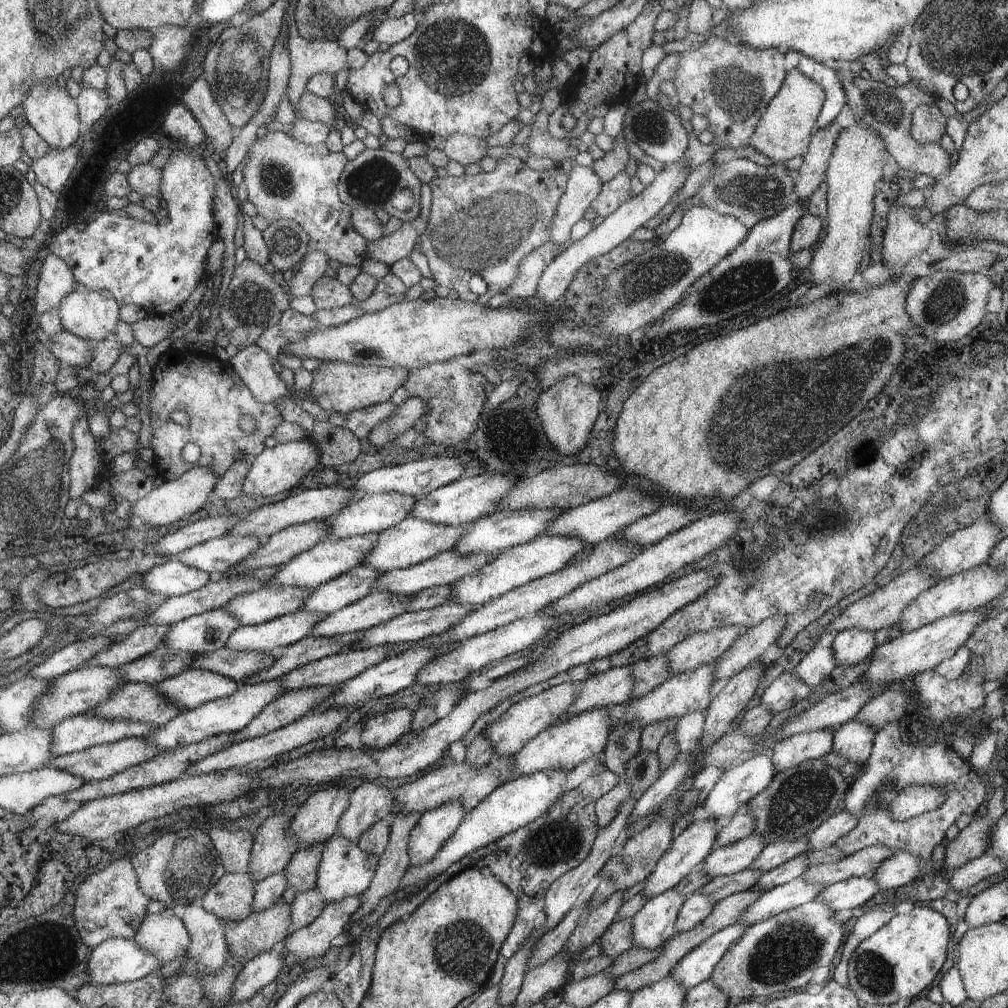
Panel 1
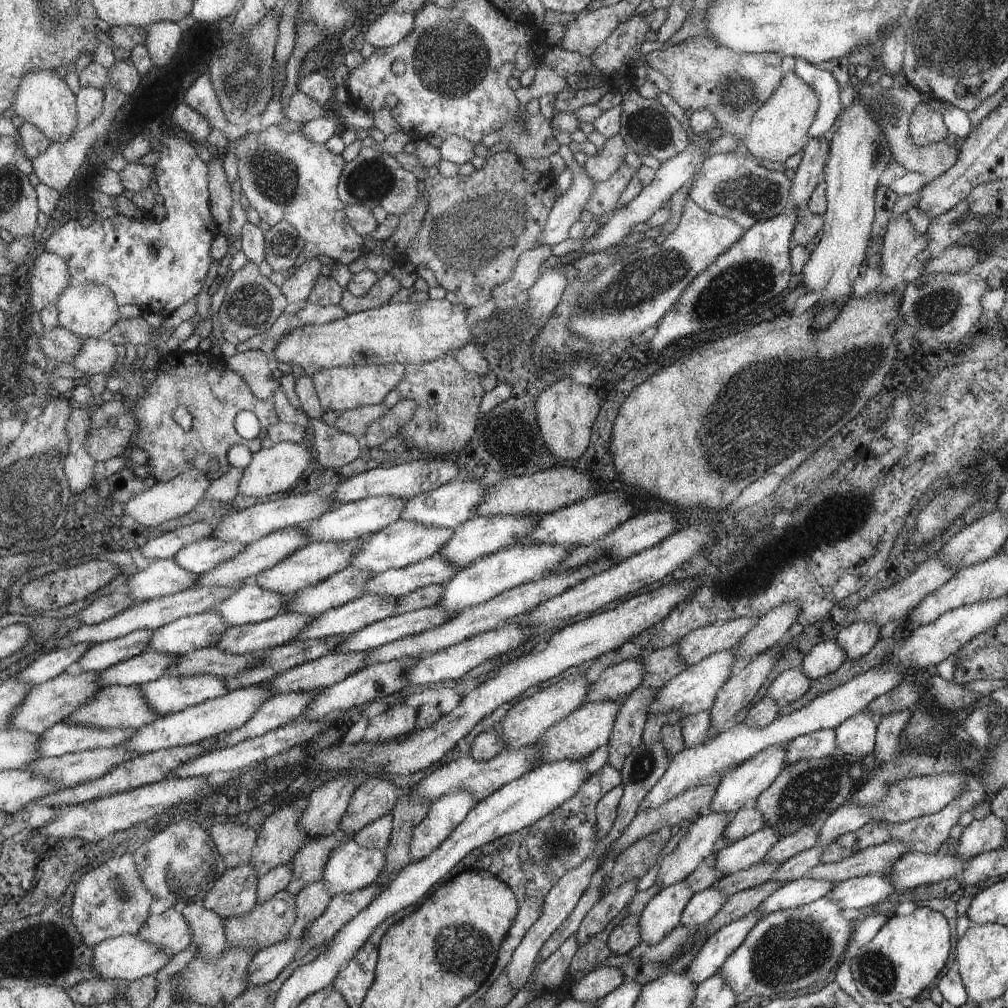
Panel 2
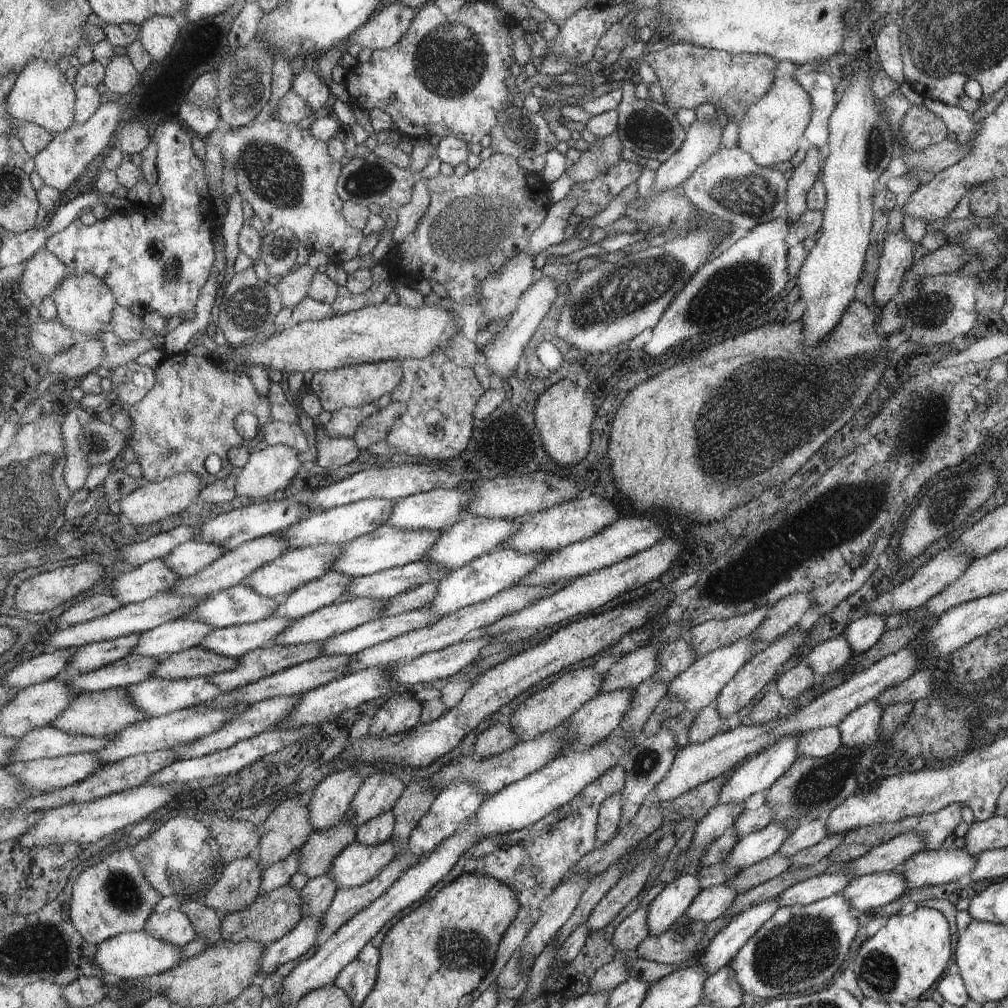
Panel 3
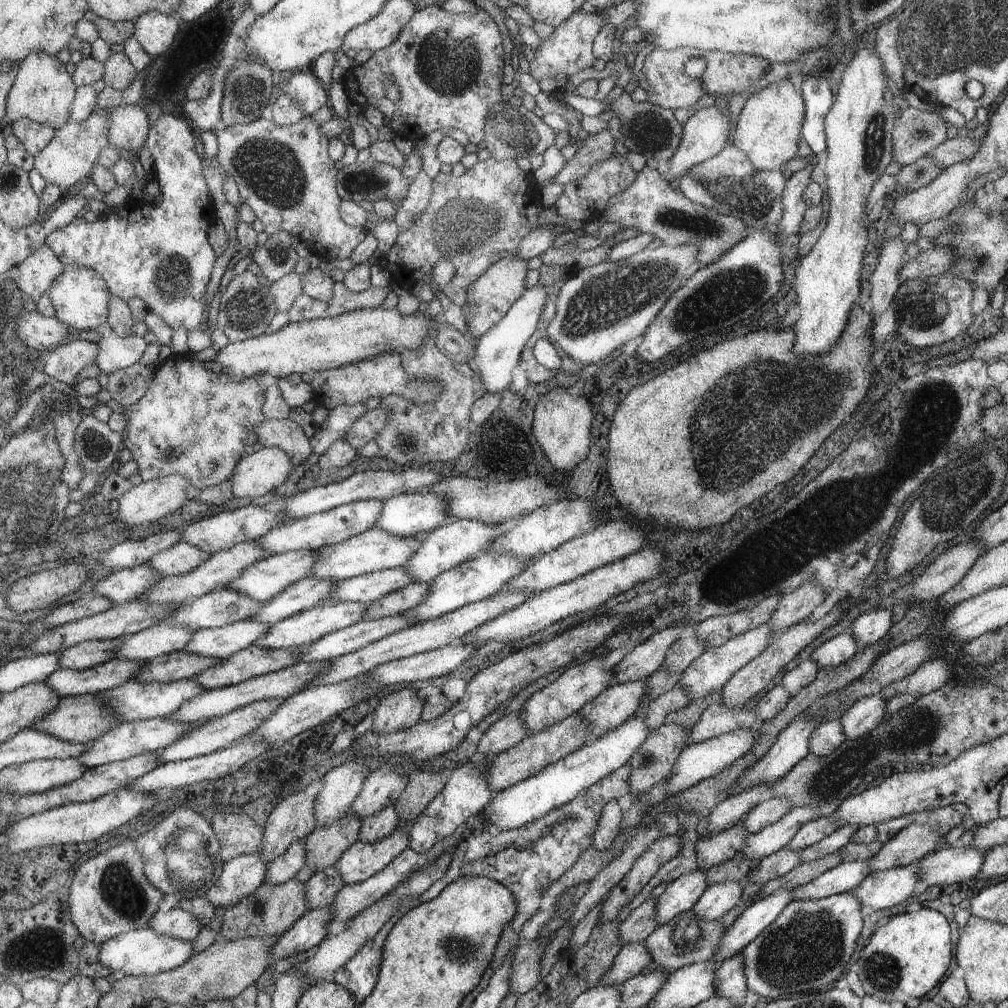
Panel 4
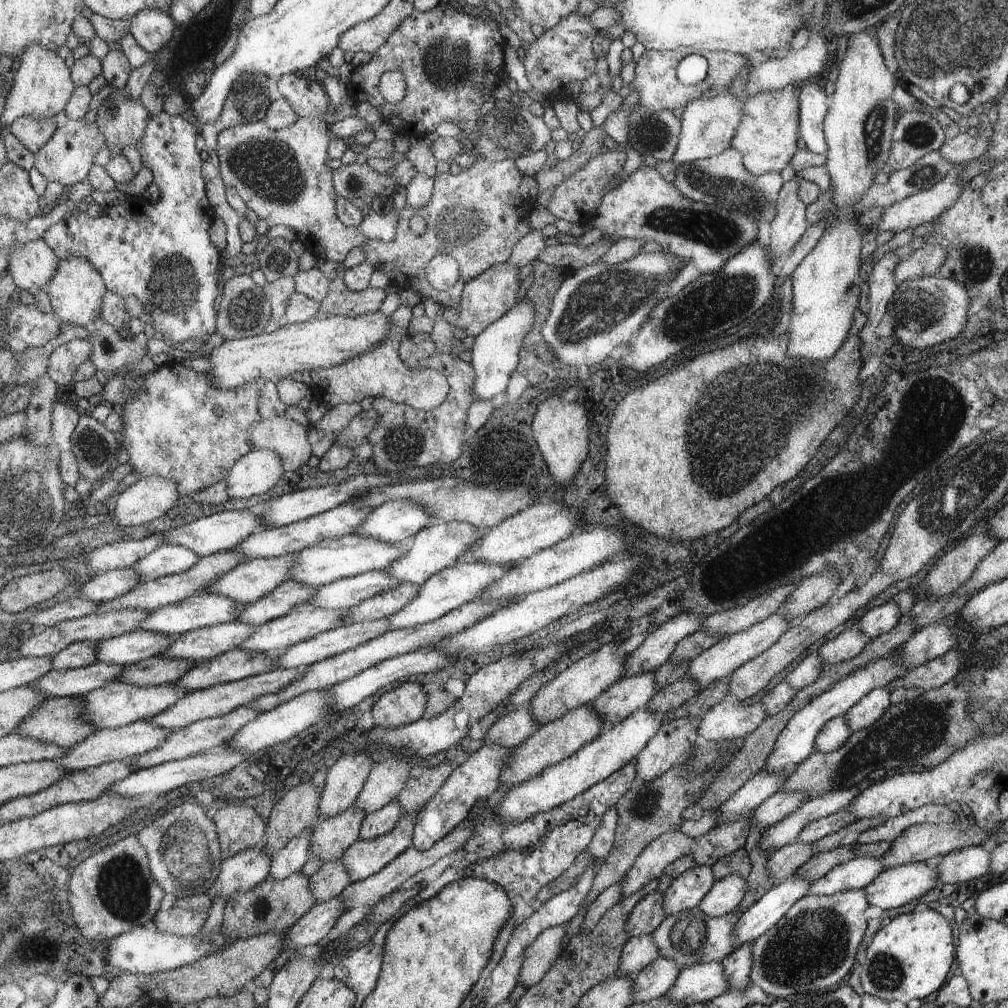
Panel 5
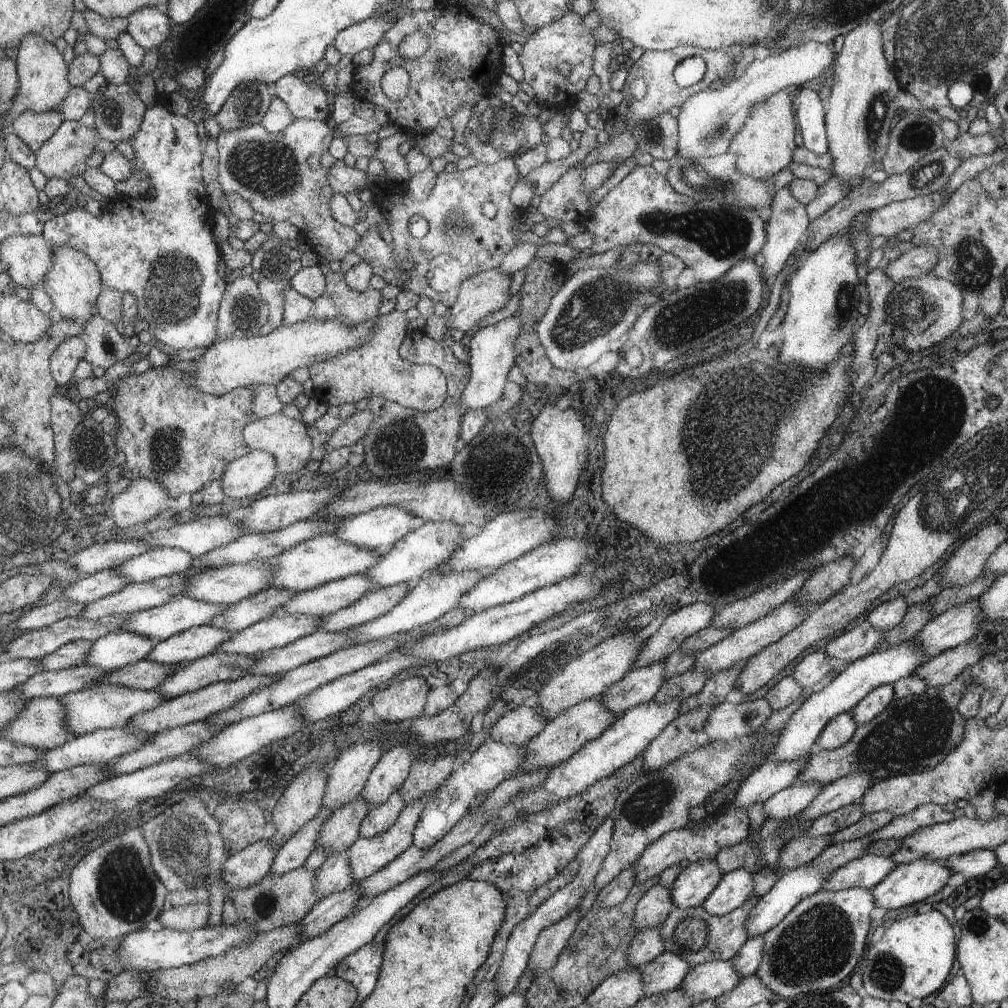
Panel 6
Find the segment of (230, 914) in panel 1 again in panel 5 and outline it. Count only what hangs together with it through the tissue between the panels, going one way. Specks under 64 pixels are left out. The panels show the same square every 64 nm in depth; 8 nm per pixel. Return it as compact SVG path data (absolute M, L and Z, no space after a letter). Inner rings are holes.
M245 850L236 856L227 858L221 866L221 874L212 883L207 895L214 898L224 898L230 902L234 894L250 892L258 886L270 870L271 858L262 850Z

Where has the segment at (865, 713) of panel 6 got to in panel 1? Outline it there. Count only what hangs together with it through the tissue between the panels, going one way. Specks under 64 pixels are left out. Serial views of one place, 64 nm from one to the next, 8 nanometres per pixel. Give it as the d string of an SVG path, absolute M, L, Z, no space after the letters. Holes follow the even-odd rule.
M846 721L833 734L832 753L838 753L862 768L869 759L874 742L874 730L866 722Z

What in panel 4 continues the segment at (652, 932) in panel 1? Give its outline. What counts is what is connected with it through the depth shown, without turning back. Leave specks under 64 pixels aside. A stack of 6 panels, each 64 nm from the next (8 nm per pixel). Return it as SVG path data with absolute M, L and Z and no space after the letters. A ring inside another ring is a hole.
M698 868L669 882L666 890L656 899L658 926L664 926L676 919L682 912L688 912L705 894L708 887L706 871Z

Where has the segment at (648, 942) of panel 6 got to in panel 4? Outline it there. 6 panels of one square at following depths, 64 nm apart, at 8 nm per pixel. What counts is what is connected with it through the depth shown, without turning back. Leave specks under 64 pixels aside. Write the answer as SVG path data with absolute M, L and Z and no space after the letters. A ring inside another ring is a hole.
M644 942L642 944L625 944L617 956L616 962L605 972L605 976L598 980L598 984L621 986L629 978L642 973L652 962L653 956L650 956L650 951Z

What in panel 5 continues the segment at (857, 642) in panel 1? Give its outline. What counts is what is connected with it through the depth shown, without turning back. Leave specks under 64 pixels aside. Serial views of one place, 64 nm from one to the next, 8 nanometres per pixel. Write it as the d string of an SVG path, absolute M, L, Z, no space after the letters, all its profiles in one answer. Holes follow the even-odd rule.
M891 601L869 610L861 616L856 627L864 636L870 636L870 640L874 640L892 630L900 617L898 604Z

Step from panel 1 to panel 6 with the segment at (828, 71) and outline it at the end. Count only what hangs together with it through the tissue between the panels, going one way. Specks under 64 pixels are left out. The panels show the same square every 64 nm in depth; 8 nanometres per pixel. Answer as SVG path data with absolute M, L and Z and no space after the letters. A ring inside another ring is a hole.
M801 88L795 98L798 128L801 128L802 142L808 150L820 155L828 152L825 114L826 101L822 101L818 92Z

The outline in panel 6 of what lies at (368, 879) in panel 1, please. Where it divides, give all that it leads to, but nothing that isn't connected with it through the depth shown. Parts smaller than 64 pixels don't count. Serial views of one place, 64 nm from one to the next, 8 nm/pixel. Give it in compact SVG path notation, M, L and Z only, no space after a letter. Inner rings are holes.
M428 794L420 800L414 800L410 802L408 806L405 806L396 820L396 824L391 826L386 832L374 836L374 838L360 837L356 843L353 844L347 850L348 862L350 862L350 868L352 868L352 878L359 883L361 880L368 879L375 872L381 870L393 862L397 856L400 856L405 849L413 846L413 831L416 830L417 822L421 819L421 812L426 806L426 802L434 796L434 794Z

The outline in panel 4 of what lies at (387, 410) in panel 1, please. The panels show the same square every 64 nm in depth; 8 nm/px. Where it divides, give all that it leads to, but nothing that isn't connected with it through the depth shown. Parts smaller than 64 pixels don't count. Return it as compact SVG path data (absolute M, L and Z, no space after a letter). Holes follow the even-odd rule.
M365 403L348 406L338 405L329 410L324 422L315 424L314 436L310 438L313 452L320 456L324 454L332 444L346 438L350 426L352 426L362 414L366 414L368 408Z

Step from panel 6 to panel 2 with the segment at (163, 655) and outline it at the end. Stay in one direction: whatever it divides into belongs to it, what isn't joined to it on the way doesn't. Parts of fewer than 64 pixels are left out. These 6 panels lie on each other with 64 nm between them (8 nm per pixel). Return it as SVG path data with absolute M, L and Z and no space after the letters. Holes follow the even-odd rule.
M286 612L259 623L227 626L217 647L234 654L261 653L298 639L298 632L314 617Z

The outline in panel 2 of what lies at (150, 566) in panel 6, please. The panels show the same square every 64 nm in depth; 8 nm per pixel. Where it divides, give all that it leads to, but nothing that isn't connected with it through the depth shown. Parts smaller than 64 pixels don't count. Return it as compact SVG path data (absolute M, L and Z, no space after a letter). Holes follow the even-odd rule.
M218 538L196 540L176 552L173 559L190 572L204 574L224 564L226 560L238 556L246 545L242 542L224 542Z

